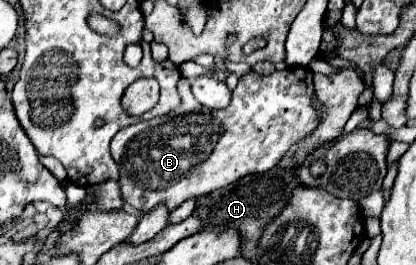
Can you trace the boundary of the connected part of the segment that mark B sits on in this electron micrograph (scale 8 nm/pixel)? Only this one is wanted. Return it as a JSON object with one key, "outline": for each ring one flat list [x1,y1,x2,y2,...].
{"outline":[[287,68,269,76,259,76,251,72,237,84,231,104,225,110,209,110,209,114,207,108,197,104,197,100,193,98,189,80,181,78,177,84,177,92,181,96,181,104,177,110,153,120,125,126,115,134,111,142,111,156,119,166,121,198,131,208,141,212,147,212,159,204,165,204,171,212,189,198,199,198,213,190,235,184,237,180,241,180,241,176,259,174,273,168,297,140,313,132,319,124,317,110,313,108,311,76,303,76,305,72,309,70]]}

